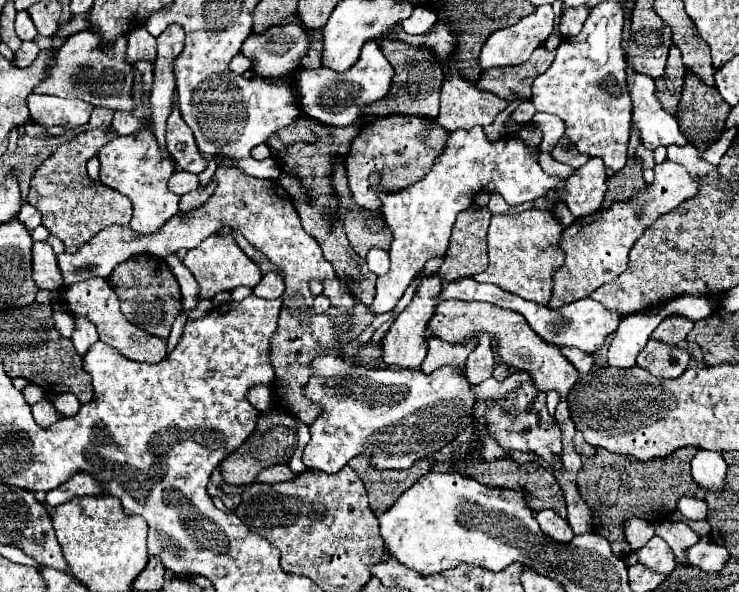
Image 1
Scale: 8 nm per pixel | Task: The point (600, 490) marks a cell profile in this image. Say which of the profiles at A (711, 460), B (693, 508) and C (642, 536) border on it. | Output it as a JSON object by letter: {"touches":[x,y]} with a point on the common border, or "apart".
{"A":{"touches":[693,477]},"B":{"touches":[689,496]},"C":{"touches":[623,533]}}

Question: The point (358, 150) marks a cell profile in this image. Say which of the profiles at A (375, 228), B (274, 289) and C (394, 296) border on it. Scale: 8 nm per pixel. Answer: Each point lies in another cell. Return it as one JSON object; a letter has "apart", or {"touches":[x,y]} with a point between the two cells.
{"A":{"touches":[352,194]},"B":"apart","C":{"touches":[423,175]}}

